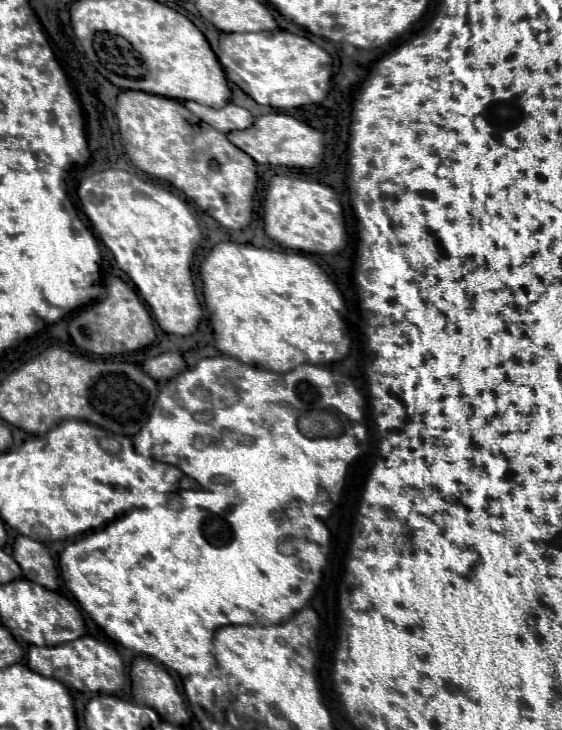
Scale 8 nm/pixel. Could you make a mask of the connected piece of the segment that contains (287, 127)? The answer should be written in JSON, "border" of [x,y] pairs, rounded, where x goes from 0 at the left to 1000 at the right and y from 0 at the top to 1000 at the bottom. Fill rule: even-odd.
{"border":[[[475,152],[464,160],[454,163],[454,168],[443,177],[432,179],[411,179],[404,188],[415,199],[422,199],[429,207],[447,212],[457,223],[479,223],[479,226],[504,226],[504,229],[560,229],[571,221],[575,212],[575,185],[557,177],[553,171],[539,168],[528,162],[495,153]]]}

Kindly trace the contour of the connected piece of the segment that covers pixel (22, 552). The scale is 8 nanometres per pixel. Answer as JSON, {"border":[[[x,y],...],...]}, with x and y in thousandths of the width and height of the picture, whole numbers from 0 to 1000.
{"border":[[[30,736],[23,744],[23,763],[37,774],[44,793],[69,799],[91,810],[105,807],[105,785],[84,749],[52,736]]]}

